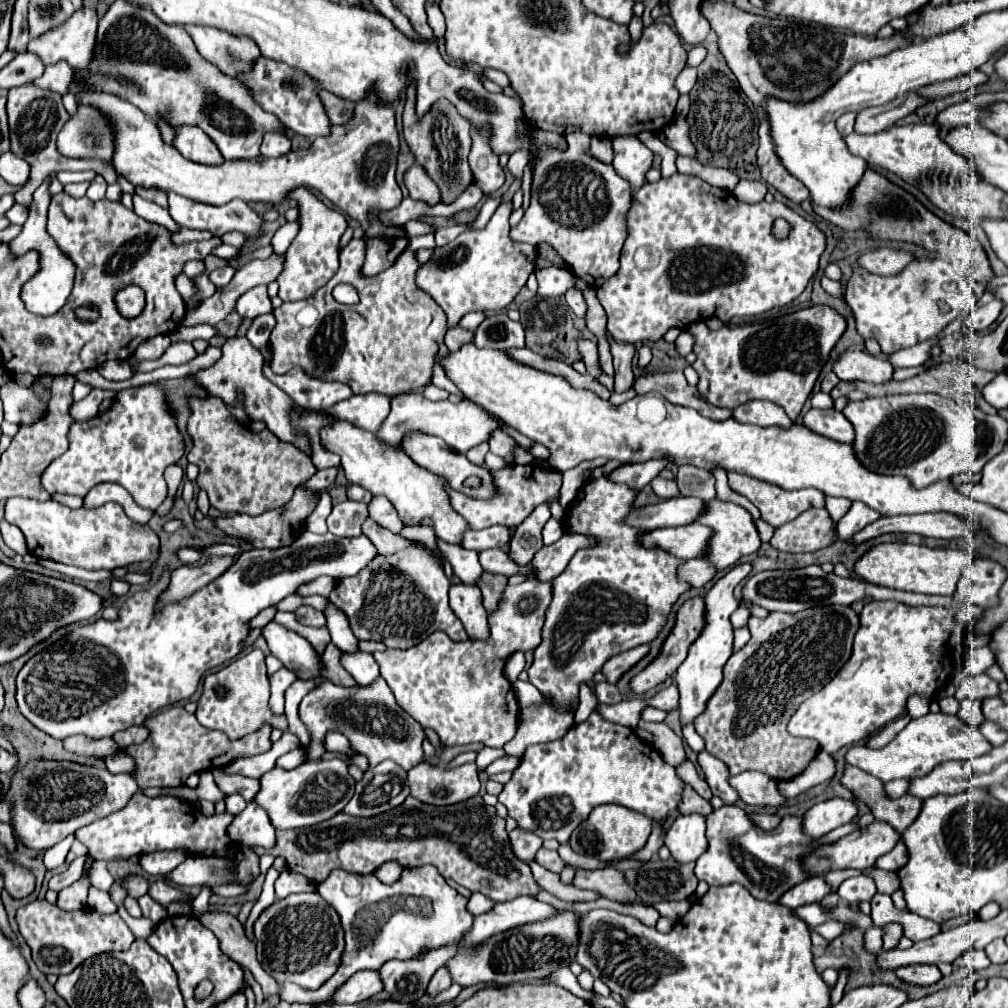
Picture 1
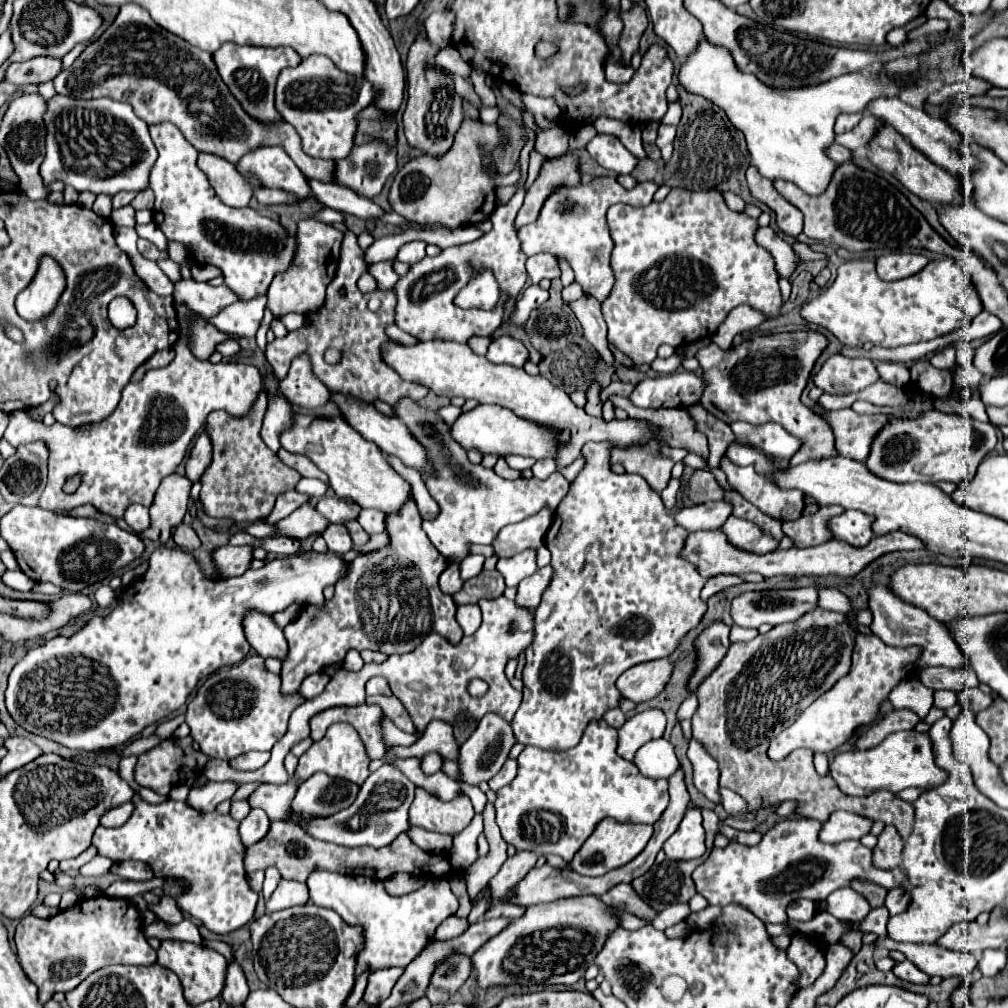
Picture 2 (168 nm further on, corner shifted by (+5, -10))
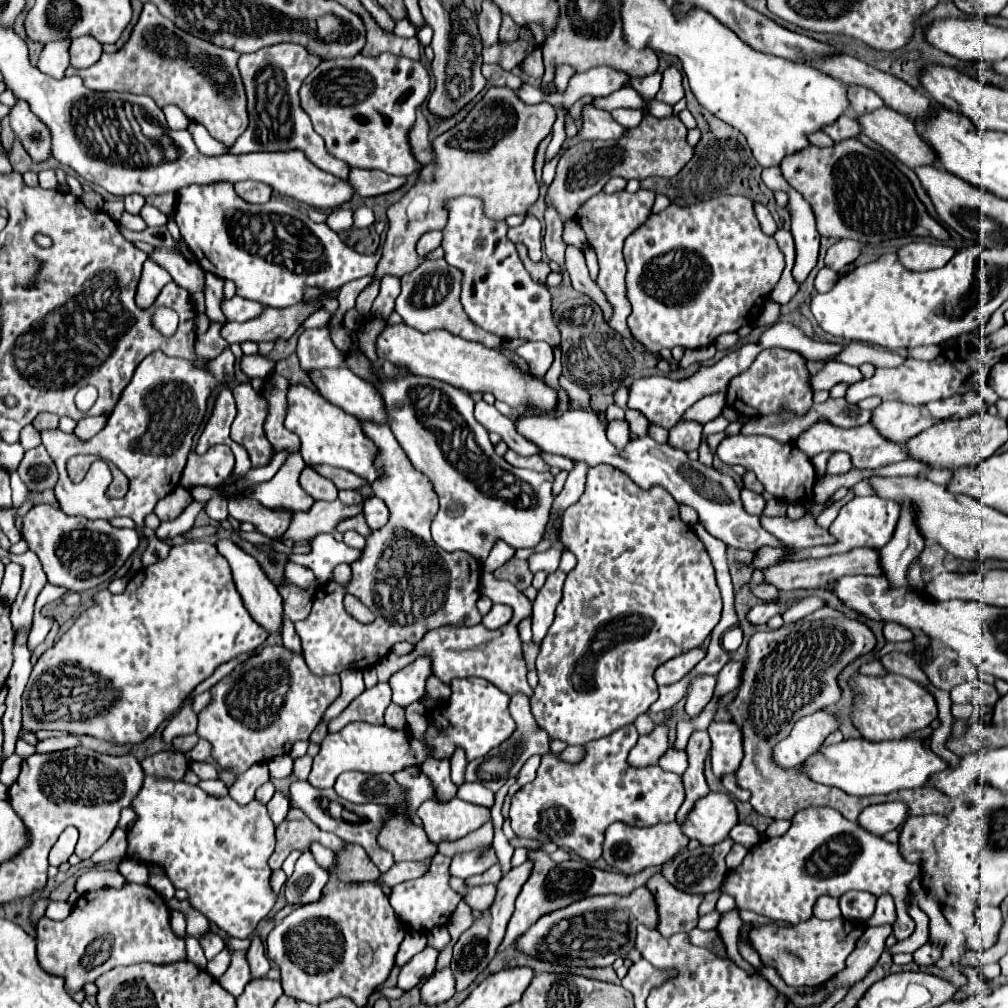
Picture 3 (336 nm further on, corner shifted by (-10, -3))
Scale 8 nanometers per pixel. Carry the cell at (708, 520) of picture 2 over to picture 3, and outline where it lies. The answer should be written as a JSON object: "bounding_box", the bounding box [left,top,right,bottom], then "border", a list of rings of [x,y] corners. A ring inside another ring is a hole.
{"bounding_box":[740,489,766,515],"border":[[[742,489],[740,491],[740,501],[744,505],[744,511],[752,513],[752,515],[762,515],[762,509],[766,505],[764,497],[758,495],[758,493],[754,493],[754,491],[750,491],[750,489]]]}

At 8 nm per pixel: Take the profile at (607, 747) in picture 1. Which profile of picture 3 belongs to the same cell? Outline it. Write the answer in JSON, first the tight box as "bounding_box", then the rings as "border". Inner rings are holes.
{"bounding_box":[512,725,684,861],"border":[[[624,725],[624,729],[616,729],[616,733],[584,745],[584,757],[578,763],[562,761],[554,751],[546,753],[536,779],[520,787],[512,797],[512,831],[518,837],[556,843],[562,849],[572,849],[586,861],[596,861],[602,855],[604,833],[614,821],[636,827],[674,821],[684,801],[682,777],[658,765],[644,769],[630,767],[626,757],[636,741],[638,731],[634,725]]]}

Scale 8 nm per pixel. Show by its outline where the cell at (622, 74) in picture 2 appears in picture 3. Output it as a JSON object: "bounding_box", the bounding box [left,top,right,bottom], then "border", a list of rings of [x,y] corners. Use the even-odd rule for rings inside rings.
{"bounding_box":[552,66,628,109],"border":[[[600,66],[586,71],[576,73],[568,81],[568,89],[564,95],[552,95],[552,103],[562,103],[566,109],[570,109],[572,103],[576,103],[580,97],[604,97],[628,83],[628,77],[624,73],[616,73],[616,69],[608,66]]]}

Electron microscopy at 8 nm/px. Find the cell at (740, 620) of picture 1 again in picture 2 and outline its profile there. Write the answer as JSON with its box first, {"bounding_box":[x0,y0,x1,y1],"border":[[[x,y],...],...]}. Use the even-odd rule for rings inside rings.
{"bounding_box":[731,588,817,628],"border":[[[795,588],[795,590],[765,590],[765,592],[745,592],[733,600],[731,616],[737,626],[759,628],[761,624],[787,624],[797,620],[809,610],[817,608],[817,588]]]}

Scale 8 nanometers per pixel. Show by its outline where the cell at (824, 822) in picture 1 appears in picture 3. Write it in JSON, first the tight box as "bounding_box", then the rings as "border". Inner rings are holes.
{"bounding_box":[858,803,908,835],"border":[[[882,803],[882,805],[870,805],[870,807],[866,807],[860,813],[858,821],[870,833],[884,835],[884,833],[900,827],[906,821],[906,817],[908,817],[906,805],[900,805],[900,803]]]}

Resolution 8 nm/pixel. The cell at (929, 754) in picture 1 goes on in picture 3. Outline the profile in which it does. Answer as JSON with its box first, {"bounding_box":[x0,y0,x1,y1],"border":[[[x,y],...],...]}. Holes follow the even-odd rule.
{"bounding_box":[804,737,948,797],"border":[[[864,737],[860,739],[844,739],[836,745],[822,745],[818,753],[808,757],[804,763],[804,771],[810,779],[822,785],[838,787],[850,795],[866,797],[878,793],[892,793],[900,789],[924,787],[930,777],[938,771],[944,771],[948,763],[938,757],[932,749],[924,747],[924,739],[898,739],[898,741],[878,741],[872,743]]]}

